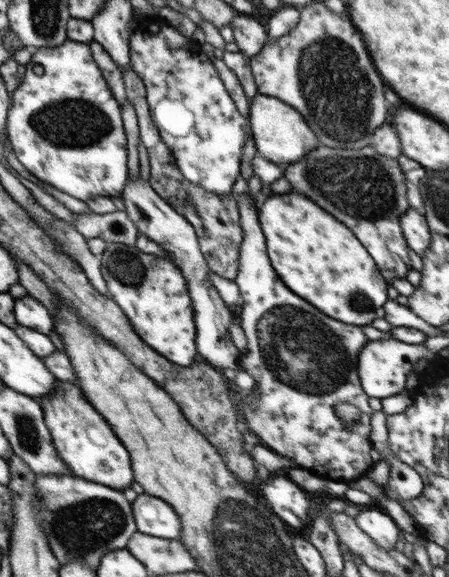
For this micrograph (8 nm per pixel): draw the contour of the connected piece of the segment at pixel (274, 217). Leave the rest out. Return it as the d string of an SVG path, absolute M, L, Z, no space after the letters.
M294 191L272 193L258 211L272 267L290 291L345 324L370 325L378 318L378 309L389 300L390 283L348 227Z

